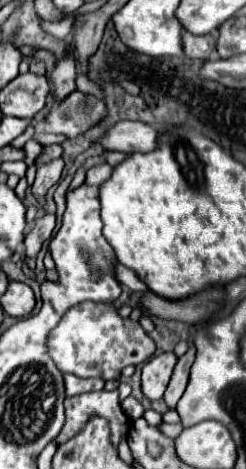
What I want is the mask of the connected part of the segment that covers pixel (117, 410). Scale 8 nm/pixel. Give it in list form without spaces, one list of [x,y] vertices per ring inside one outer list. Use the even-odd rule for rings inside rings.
[[[94,391],[76,397],[66,397],[66,425],[56,437],[56,445],[66,443],[70,437],[80,433],[80,429],[90,421],[90,417],[106,417],[110,423],[110,443],[118,449],[122,437],[128,433],[130,419],[124,415],[118,391]]]

